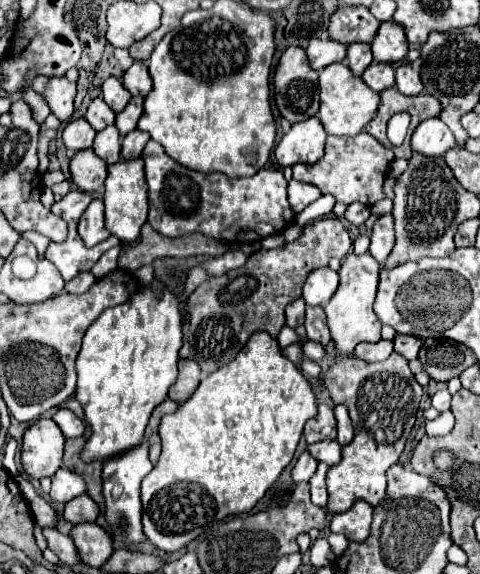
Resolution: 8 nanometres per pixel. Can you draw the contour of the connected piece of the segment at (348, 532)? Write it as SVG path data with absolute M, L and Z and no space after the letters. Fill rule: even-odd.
M358 500L348 512L334 514L334 518L330 522L330 532L340 532L348 540L364 542L364 538L370 536L372 512L374 512L374 508L368 502Z

